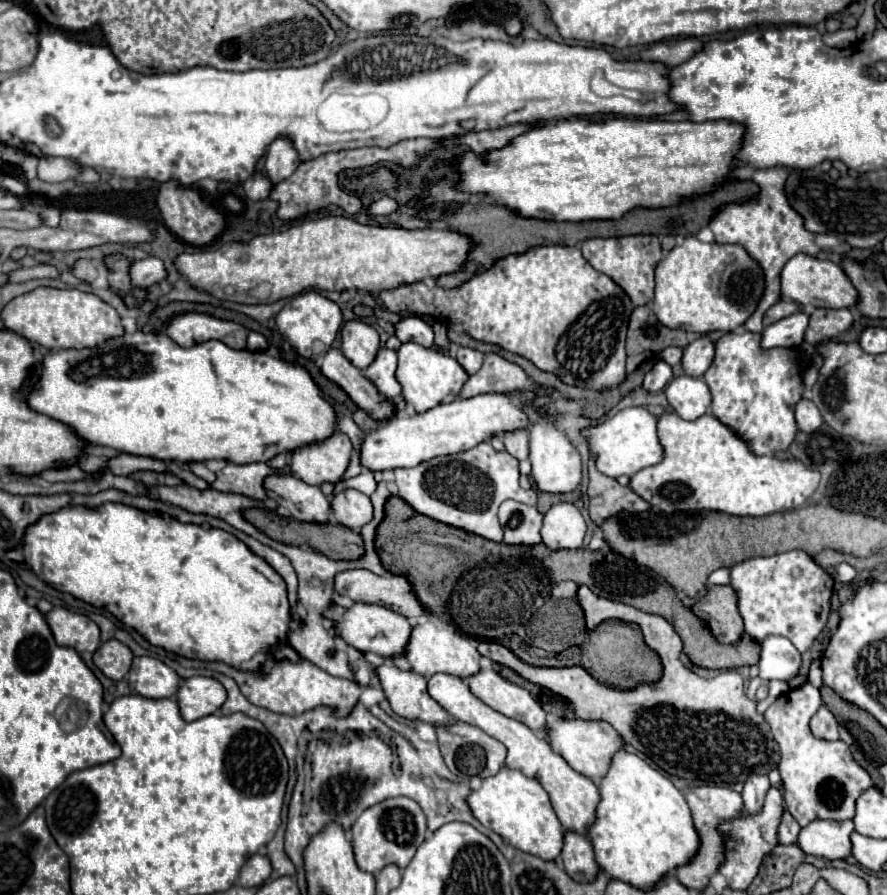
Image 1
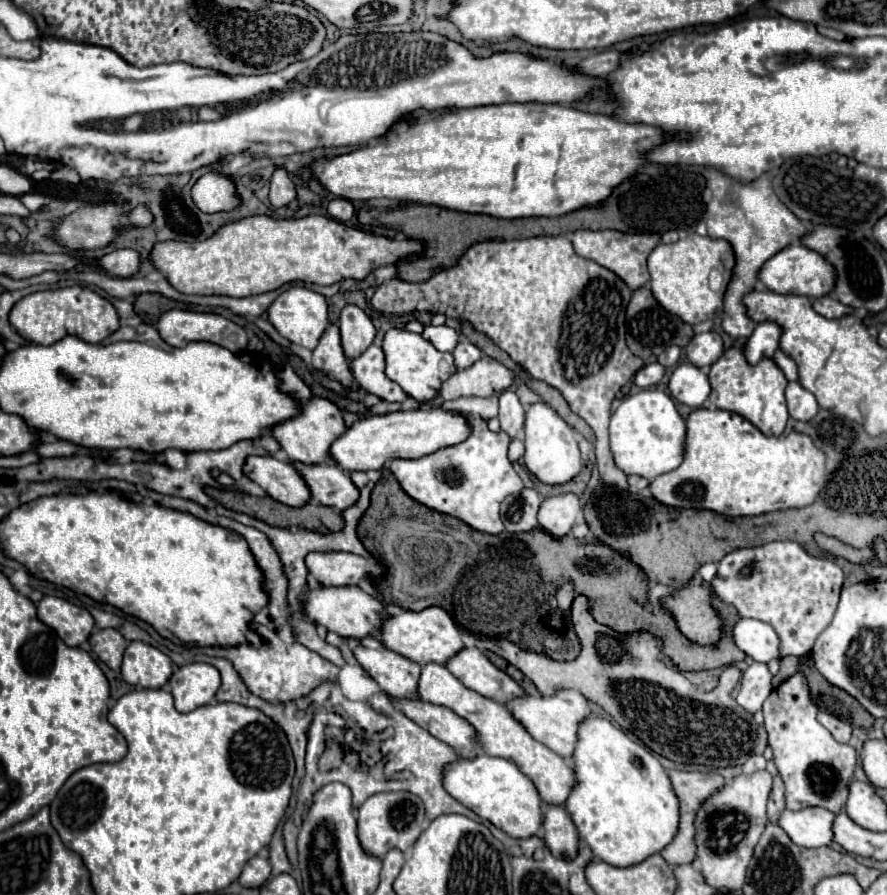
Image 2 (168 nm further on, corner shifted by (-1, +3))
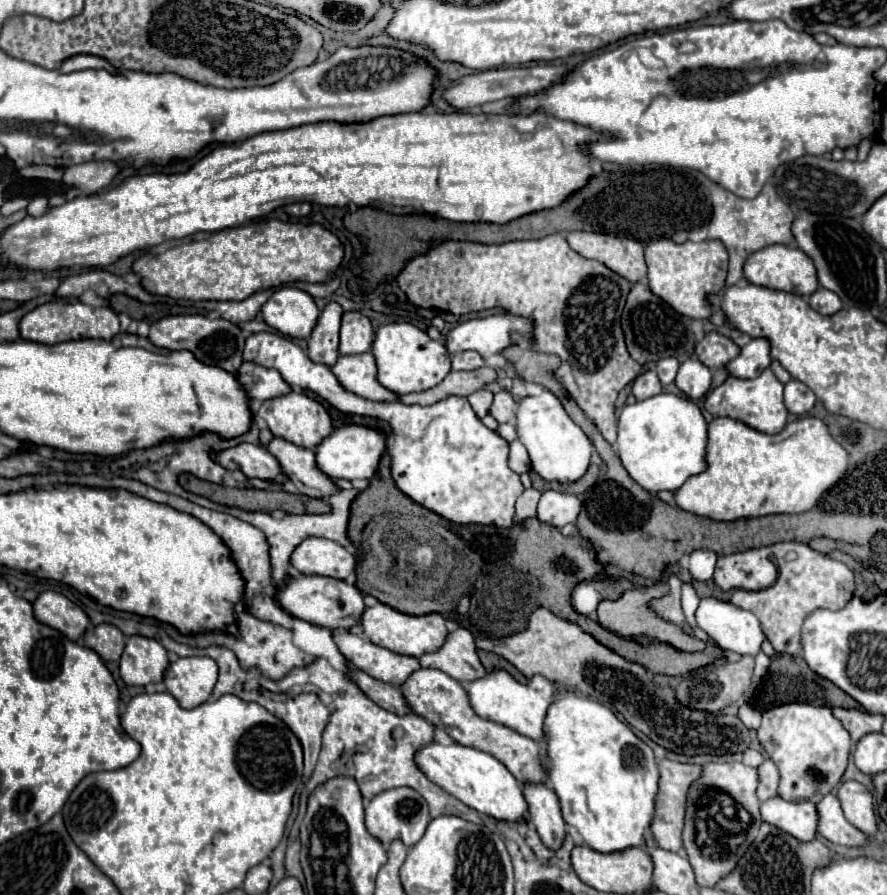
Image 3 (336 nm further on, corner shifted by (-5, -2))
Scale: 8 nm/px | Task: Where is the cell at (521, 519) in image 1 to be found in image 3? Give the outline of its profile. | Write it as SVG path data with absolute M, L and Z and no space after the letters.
M528 488L522 492L522 496L516 500L516 514L514 514L514 522L520 524L528 518L536 516L536 506L540 500L540 492L534 488Z

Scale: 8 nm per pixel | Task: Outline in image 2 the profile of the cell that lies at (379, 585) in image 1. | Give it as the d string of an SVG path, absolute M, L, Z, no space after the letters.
M312 551L304 561L322 585L356 585L362 577L372 579L384 575L382 565L346 551Z

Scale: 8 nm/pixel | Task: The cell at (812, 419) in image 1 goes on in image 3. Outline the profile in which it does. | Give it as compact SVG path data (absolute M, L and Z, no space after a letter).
M790 380L784 386L784 404L786 404L790 414L804 416L816 406L816 402L818 400L816 400L814 392L806 384L802 384L798 380Z

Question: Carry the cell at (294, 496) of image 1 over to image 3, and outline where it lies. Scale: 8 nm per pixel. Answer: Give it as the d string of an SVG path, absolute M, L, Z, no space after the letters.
M238 444L224 452L212 454L212 458L226 470L240 470L246 478L260 478L274 484L288 482L286 476L282 476L282 468L278 468L278 460L274 460L264 446Z

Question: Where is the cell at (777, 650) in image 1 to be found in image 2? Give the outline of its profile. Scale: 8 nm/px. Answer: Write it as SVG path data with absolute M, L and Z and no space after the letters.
M740 617L732 629L732 637L754 661L768 663L770 659L778 659L778 635L774 635L774 629L764 621Z

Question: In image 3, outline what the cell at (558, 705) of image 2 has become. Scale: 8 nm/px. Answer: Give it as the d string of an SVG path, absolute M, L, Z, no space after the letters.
M500 670L500 672L486 674L484 678L478 678L466 686L476 714L480 714L482 718L494 720L498 724L504 724L536 742L546 740L546 732L544 732L546 708L550 708L550 704L554 702L554 692L556 692L556 686L550 680L542 676L534 676L528 684L520 684L508 672Z

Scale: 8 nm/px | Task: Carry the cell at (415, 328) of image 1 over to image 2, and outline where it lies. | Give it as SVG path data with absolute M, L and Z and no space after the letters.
M426 325L422 337L430 339L430 343L434 343L434 347L438 347L438 351L452 351L460 341L460 333L448 325L440 325L440 327Z

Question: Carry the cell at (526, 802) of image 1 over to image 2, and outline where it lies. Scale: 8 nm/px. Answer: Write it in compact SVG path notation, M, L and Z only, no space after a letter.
M484 753L476 755L474 759L458 757L444 767L442 785L456 801L470 807L476 815L494 823L498 829L506 831L510 837L526 839L530 835L538 835L542 827L542 801L536 787L508 759Z

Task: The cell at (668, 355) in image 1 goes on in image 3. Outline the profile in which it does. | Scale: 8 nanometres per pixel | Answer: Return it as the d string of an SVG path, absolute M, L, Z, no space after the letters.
M670 356L670 358L662 358L662 360L658 362L658 368L656 368L656 372L658 372L658 376L660 376L660 382L662 382L662 384L674 382L678 368L680 368L680 362L678 362L676 358L672 358L672 356Z

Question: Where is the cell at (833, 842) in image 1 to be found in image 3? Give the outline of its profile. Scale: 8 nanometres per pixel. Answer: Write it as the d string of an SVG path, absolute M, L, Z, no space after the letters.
M780 796L762 802L760 806L762 820L782 828L790 836L802 842L810 842L816 838L818 830L818 810L810 800L804 802L786 802Z

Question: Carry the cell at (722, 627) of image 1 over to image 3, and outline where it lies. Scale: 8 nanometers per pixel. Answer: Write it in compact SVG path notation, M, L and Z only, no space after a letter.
M682 566L668 567L664 580L662 580L660 584L654 584L652 588L634 588L634 590L628 590L628 592L624 592L624 596L622 596L620 600L614 600L614 602L610 602L610 600L600 602L600 606L598 606L598 622L600 622L604 628L608 628L608 630L612 630L612 632L616 632L616 634L620 634L620 636L624 636L624 638L632 638L632 636L638 636L638 634L646 634L646 636L650 636L650 638L654 638L654 640L668 642L668 644L672 644L674 648L684 650L684 652L702 650L702 648L704 648L704 642L702 642L702 640L698 640L698 638L692 636L692 634L686 634L686 632L684 632L682 628L678 628L676 624L670 624L668 620L662 620L662 616L654 616L654 612L650 612L650 608L646 608L646 604L650 604L650 600L656 600L658 596L666 596L668 594L669 586L666 580L671 574L678 576L682 582L692 582L692 574L686 572Z

